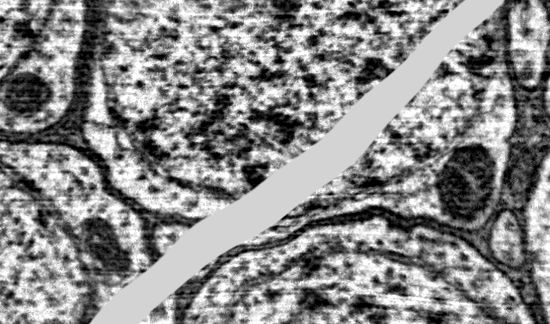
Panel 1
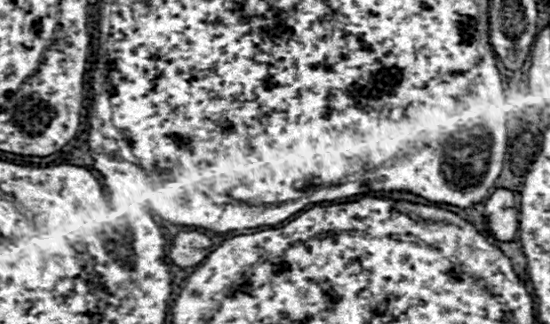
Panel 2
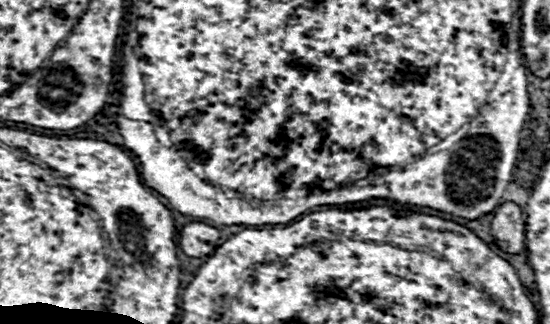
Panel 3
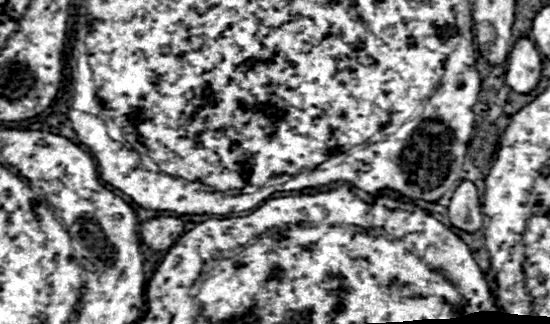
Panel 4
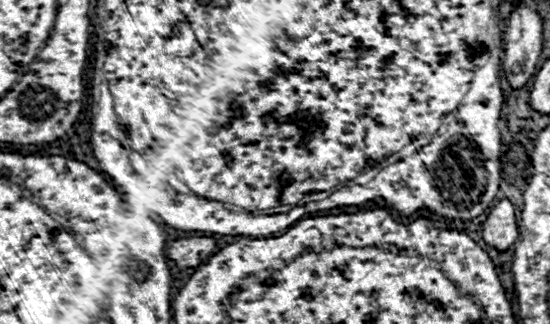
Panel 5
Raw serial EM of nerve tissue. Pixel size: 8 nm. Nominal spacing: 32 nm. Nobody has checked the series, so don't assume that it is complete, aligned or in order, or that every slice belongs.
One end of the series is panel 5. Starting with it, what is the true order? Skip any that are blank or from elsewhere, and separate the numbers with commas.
5, 4, 1, 3, 2

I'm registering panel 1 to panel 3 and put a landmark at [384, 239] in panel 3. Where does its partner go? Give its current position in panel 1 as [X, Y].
[379, 248]

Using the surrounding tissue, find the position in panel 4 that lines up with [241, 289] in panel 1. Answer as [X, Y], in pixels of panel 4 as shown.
[207, 259]

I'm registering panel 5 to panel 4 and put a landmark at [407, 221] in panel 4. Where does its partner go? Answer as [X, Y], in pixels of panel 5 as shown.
[441, 237]

